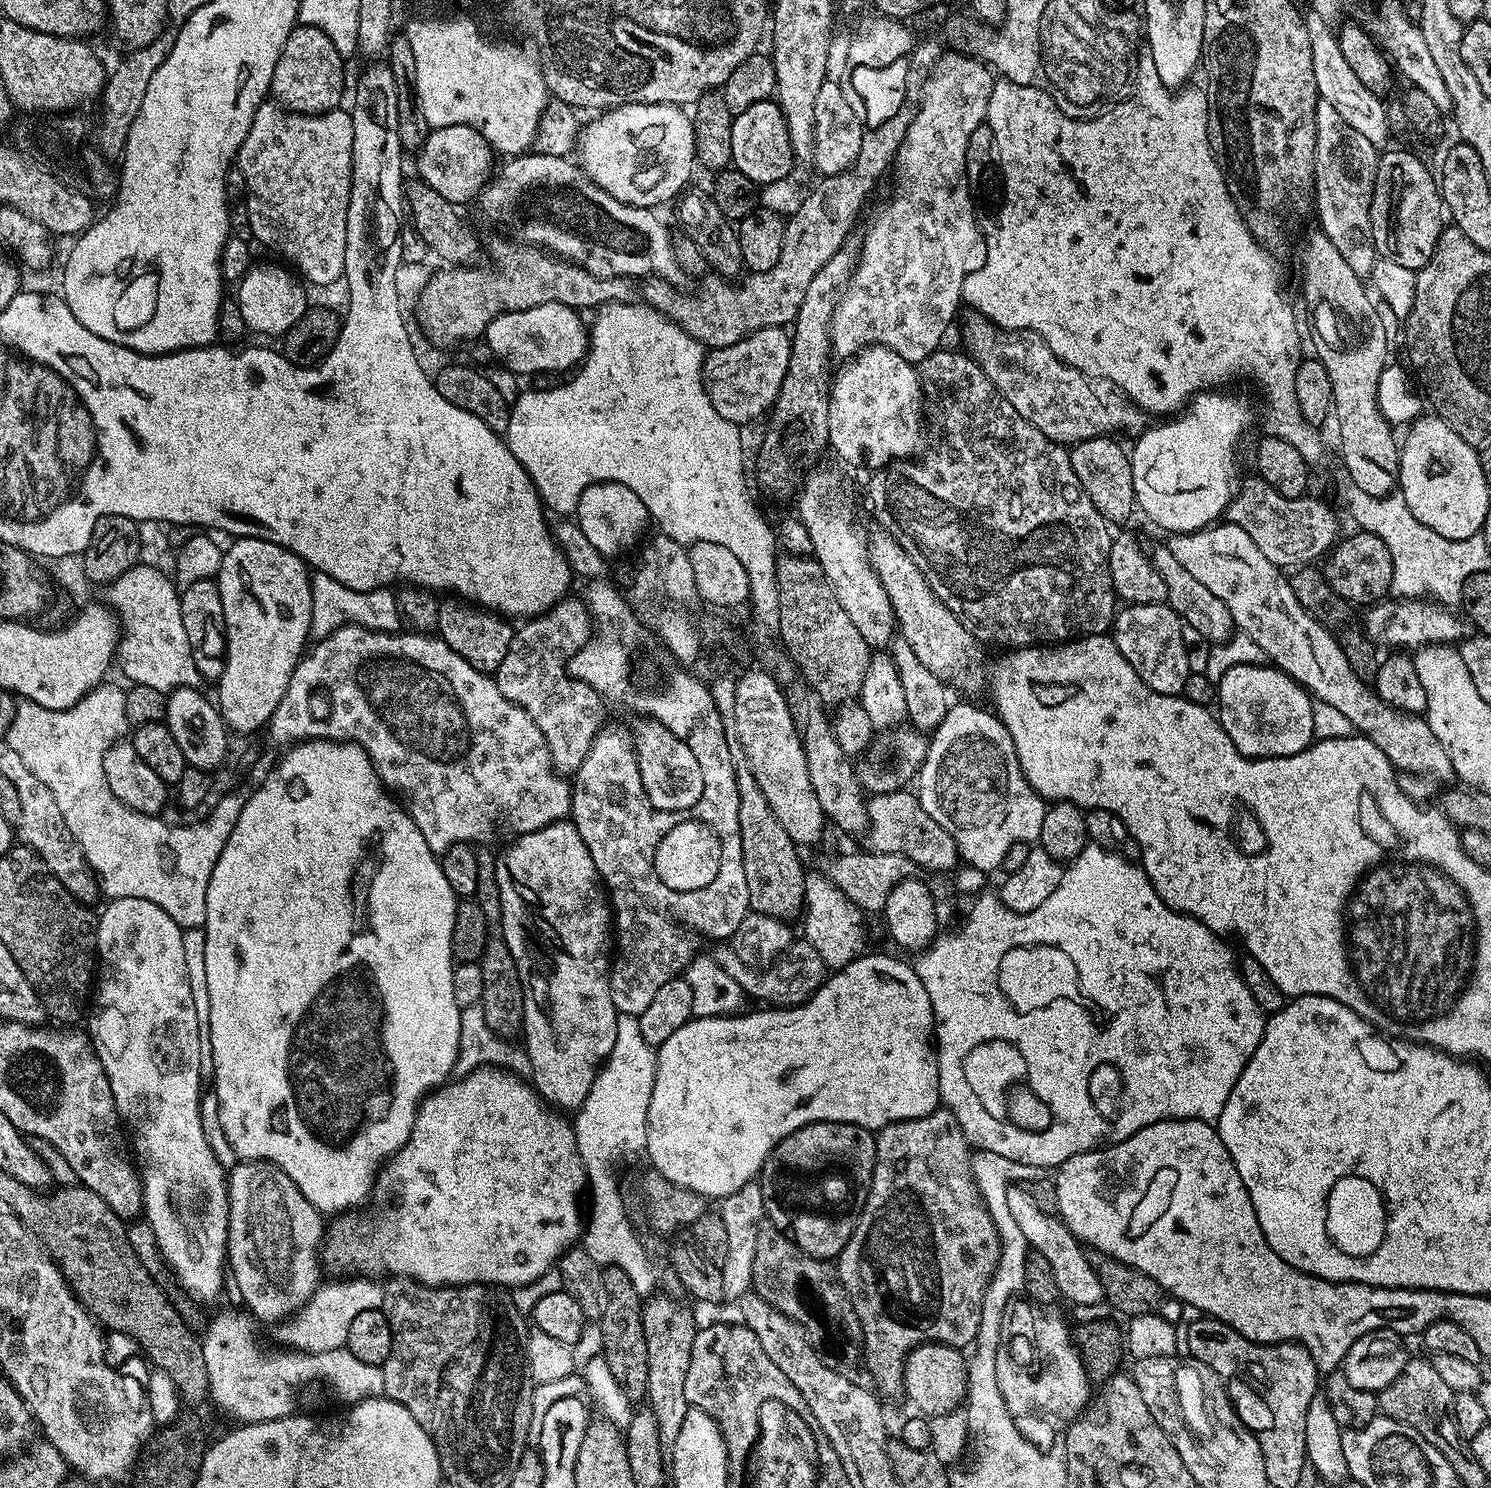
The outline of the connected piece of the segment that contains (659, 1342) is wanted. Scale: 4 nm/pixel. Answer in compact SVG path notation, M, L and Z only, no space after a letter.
M653 1294L643 1301L642 1326L646 1334L646 1358L648 1359L647 1401L658 1418L661 1440L671 1442L682 1430L682 1421L690 1407L686 1398L686 1370L690 1370L690 1354L694 1350L694 1338L698 1323L688 1308L683 1308L672 1296Z

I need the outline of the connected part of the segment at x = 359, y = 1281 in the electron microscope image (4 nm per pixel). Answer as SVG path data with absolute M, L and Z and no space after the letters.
M356 1274L351 1278L336 1278L333 1284L321 1283L316 1293L308 1299L299 1312L277 1323L276 1336L281 1345L301 1352L325 1352L345 1347L350 1334L350 1325L362 1310L383 1309L384 1284L379 1279Z

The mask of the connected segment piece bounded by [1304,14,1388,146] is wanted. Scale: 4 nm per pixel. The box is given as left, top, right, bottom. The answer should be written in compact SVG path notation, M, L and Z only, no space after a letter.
M1313 14L1305 15L1304 25L1308 28L1312 43L1312 65L1317 97L1330 102L1330 106L1338 110L1346 126L1354 126L1354 130L1358 130L1358 134L1363 134L1371 144L1383 146L1388 140L1388 112L1383 104L1385 101L1366 90L1362 82L1358 82L1354 70L1350 70L1350 65L1346 63L1346 54L1342 54L1335 33L1322 24L1321 18Z

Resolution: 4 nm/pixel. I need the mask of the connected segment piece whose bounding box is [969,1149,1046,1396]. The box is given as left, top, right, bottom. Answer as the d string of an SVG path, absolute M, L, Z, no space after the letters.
M975 1149L972 1153L972 1172L975 1175L977 1186L991 1217L994 1218L995 1228L1000 1238L999 1261L996 1264L995 1274L983 1294L982 1319L979 1323L979 1332L974 1341L969 1360L976 1364L976 1360L992 1360L992 1368L988 1368L988 1384L992 1384L992 1396L998 1396L1001 1391L997 1384L997 1352L1001 1345L1001 1326L1007 1317L1010 1298L1023 1289L1025 1282L1025 1260L1030 1245L1018 1220L1012 1214L1012 1202L1008 1198L1008 1188L1012 1184L1040 1180L1045 1177L1045 1169L1036 1166L1026 1166L1025 1163L1016 1162L1014 1159L1005 1158L1002 1154L984 1149Z

